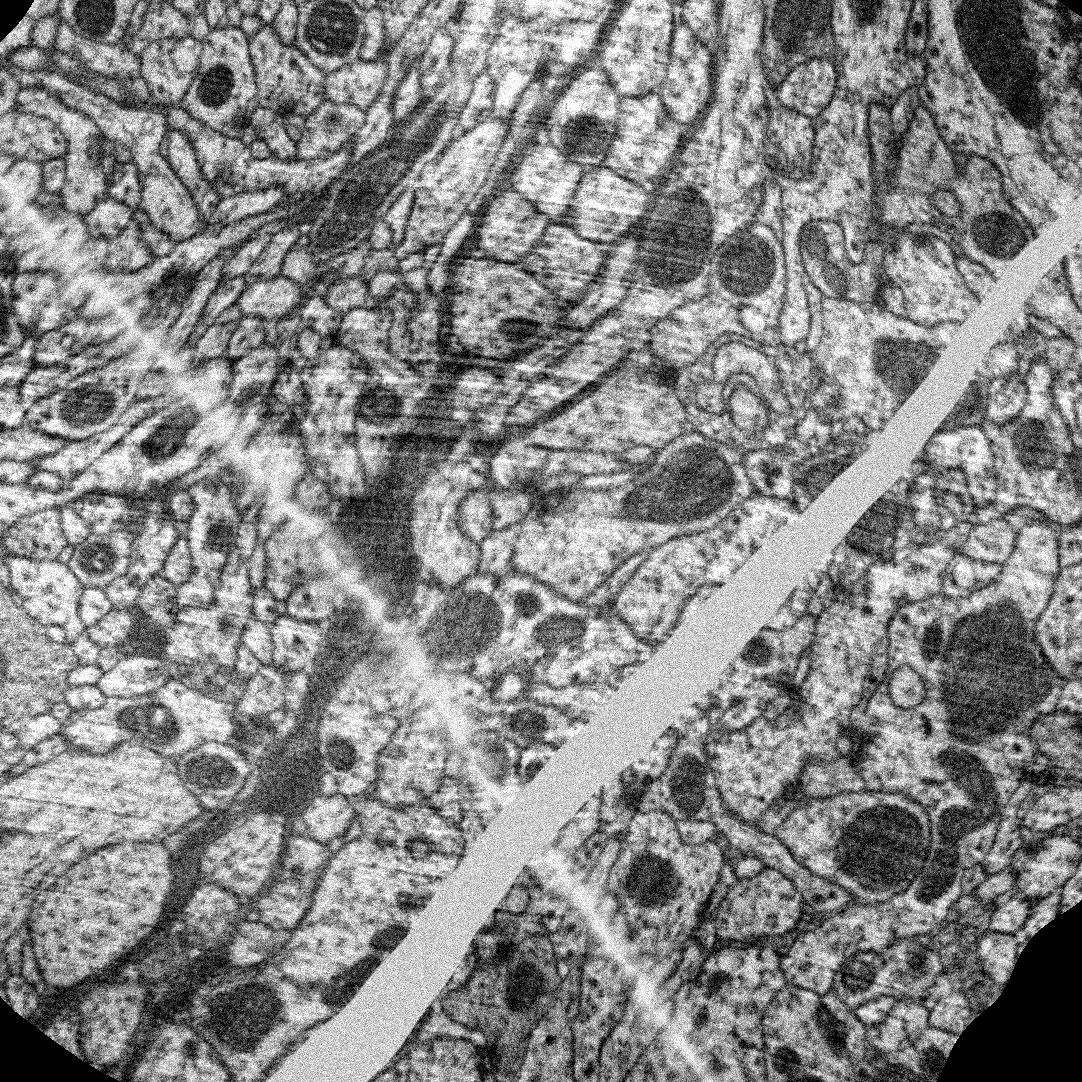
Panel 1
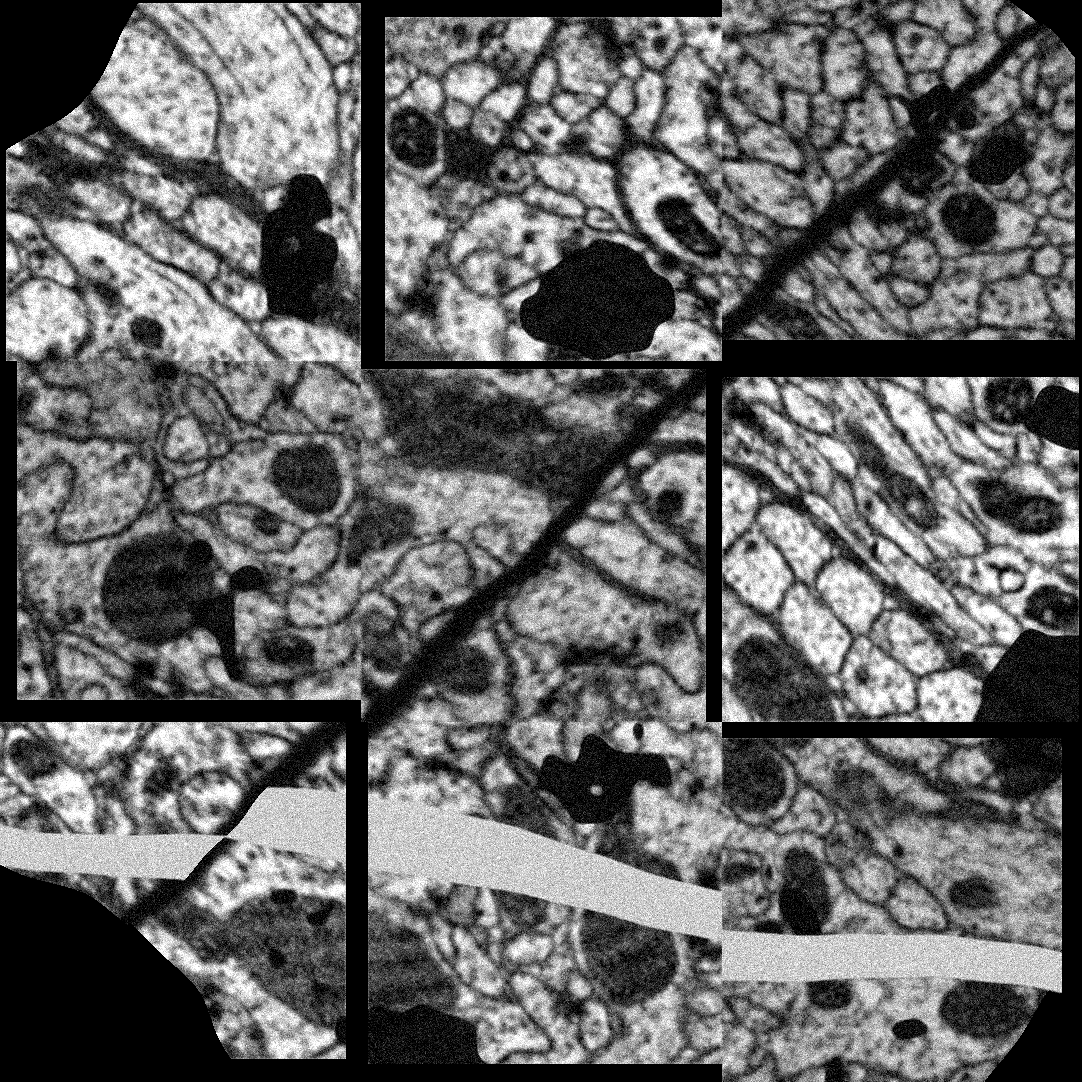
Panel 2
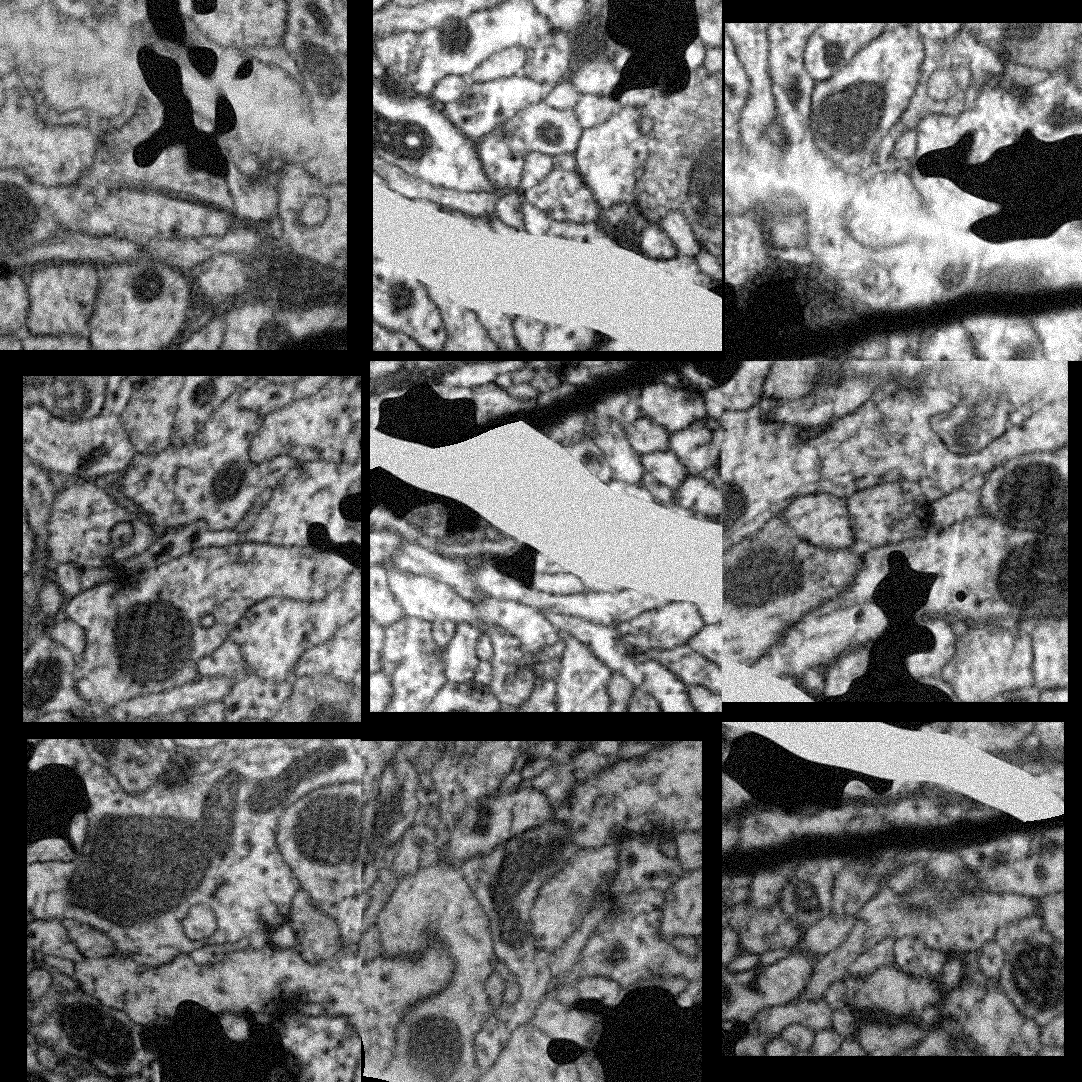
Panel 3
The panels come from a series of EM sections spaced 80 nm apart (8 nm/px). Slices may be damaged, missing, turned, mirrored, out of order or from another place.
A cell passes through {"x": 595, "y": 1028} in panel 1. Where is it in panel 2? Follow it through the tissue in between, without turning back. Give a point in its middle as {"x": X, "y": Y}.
{"x": 113, "y": 484}

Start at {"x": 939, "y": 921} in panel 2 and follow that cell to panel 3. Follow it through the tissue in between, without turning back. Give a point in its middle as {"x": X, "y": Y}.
{"x": 824, "y": 521}

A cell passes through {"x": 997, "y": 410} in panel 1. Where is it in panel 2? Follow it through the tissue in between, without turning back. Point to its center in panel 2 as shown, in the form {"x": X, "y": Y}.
{"x": 596, "y": 1032}

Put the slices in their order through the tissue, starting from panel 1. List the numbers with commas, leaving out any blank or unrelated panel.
1, 3, 2

